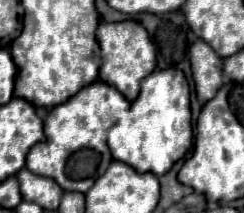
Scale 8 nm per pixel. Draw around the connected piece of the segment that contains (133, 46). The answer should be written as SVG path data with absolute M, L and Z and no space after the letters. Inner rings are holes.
M101 22L97 28L97 42L101 48L101 70L99 80L117 88L129 102L133 102L139 94L141 80L155 70L155 46L149 40L147 30L139 22Z

